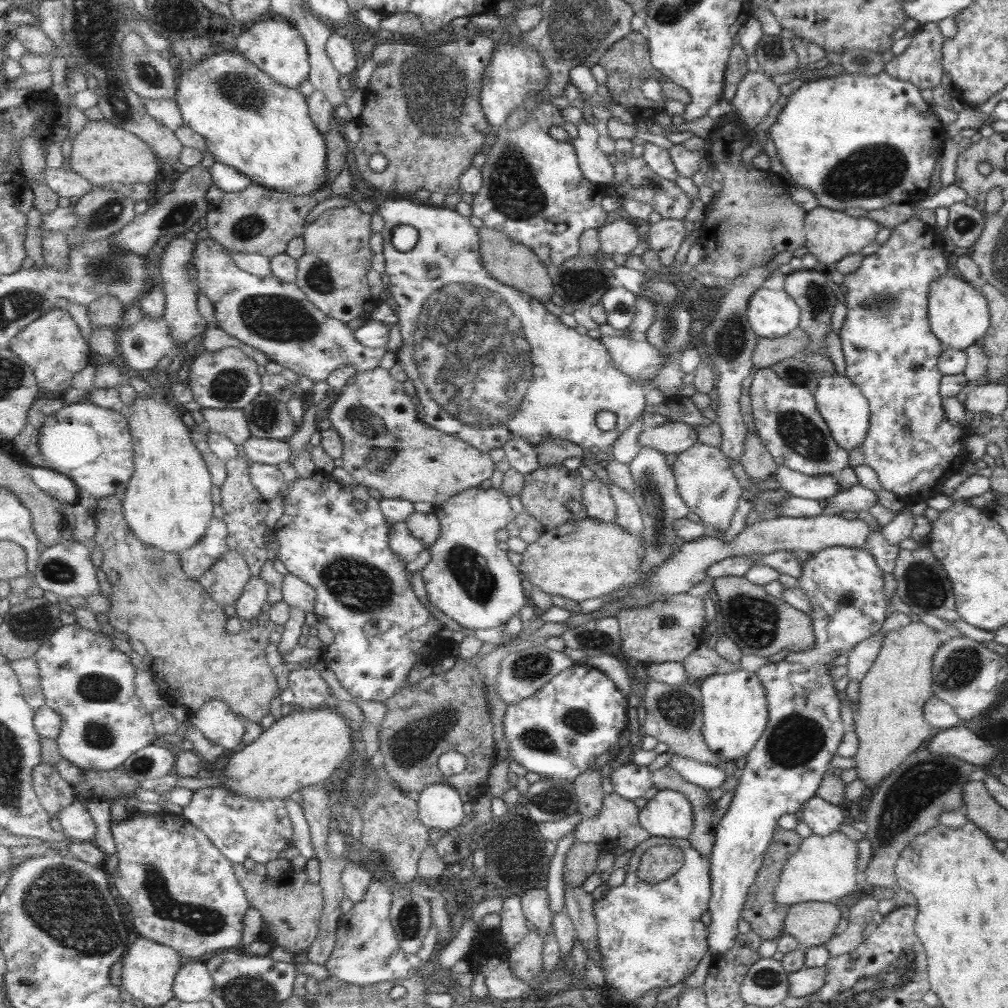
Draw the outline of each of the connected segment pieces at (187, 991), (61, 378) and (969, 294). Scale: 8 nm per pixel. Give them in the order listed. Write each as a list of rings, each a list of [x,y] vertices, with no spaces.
[[[191,961],[181,967],[174,984],[175,997],[185,1003],[210,1000],[214,994],[214,977],[201,961]]]
[[[59,308],[40,316],[34,323],[28,324],[14,339],[11,339],[10,349],[16,352],[31,368],[43,393],[57,394],[73,387],[73,377],[90,365],[90,354],[92,348],[85,342],[77,322],[69,314],[66,308]]]
[[[949,272],[938,276],[929,283],[927,300],[930,331],[945,349],[964,350],[971,344],[979,343],[989,328],[990,314],[986,300],[977,289],[967,285],[962,277],[957,278]]]

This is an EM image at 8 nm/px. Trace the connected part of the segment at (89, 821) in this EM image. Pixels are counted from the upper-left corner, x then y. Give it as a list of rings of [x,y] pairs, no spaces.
[[[76,800],[56,816],[61,821],[64,833],[71,839],[93,842],[98,831],[94,816],[89,812],[84,800]]]

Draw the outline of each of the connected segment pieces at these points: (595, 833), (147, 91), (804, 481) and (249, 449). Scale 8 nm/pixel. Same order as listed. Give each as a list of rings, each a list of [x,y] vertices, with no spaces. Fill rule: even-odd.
[[[615,791],[606,795],[601,812],[595,818],[584,818],[581,824],[576,826],[575,838],[586,843],[597,843],[603,852],[610,852],[617,846],[623,846],[625,851],[637,848],[638,844],[649,840],[652,834],[640,821],[640,809],[633,800],[627,800],[625,796]]]
[[[128,32],[121,43],[129,86],[142,98],[176,98],[179,76],[167,56],[152,50],[141,34]]]
[[[779,465],[772,478],[785,492],[820,502],[840,490],[835,474],[807,476]]]
[[[251,437],[240,447],[240,451],[251,463],[277,465],[291,458],[291,446],[287,440]]]

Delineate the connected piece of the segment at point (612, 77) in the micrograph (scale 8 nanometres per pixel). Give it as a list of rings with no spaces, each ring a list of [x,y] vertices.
[[[631,31],[626,38],[609,48],[604,58],[599,62],[599,66],[608,72],[608,84],[606,86],[610,96],[619,104],[627,107],[638,106],[639,108],[662,110],[663,102],[651,101],[649,98],[645,98],[645,94],[641,90],[641,86],[651,78],[660,83],[662,94],[665,95],[666,100],[677,100],[685,106],[691,102],[690,92],[687,92],[686,88],[673,82],[652,64],[650,41],[639,31]]]

